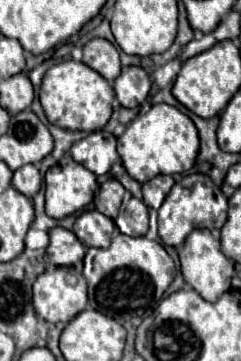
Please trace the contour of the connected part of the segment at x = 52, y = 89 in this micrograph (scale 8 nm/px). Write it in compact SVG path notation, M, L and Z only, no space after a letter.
M73 59L61 61L53 65L41 83L39 101L43 105L43 111L49 119L49 123L71 129L71 131L99 131L105 127L105 123L111 117L111 105L115 101L113 87L107 79L103 79L97 71L87 67L85 63L77 63Z

